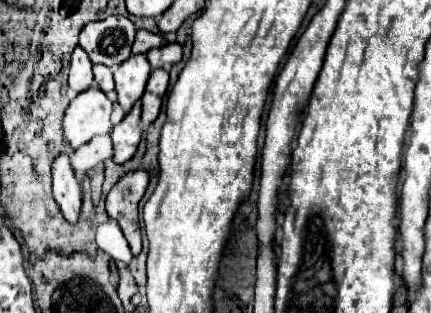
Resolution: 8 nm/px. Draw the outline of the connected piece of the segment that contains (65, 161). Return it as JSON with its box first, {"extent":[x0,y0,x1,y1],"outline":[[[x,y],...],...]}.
{"extent":[51,152,81,222],"outline":[[[63,152],[59,154],[59,158],[55,158],[51,172],[53,172],[53,196],[61,206],[63,216],[69,222],[77,222],[81,210],[81,184],[69,162],[69,152]]]}

